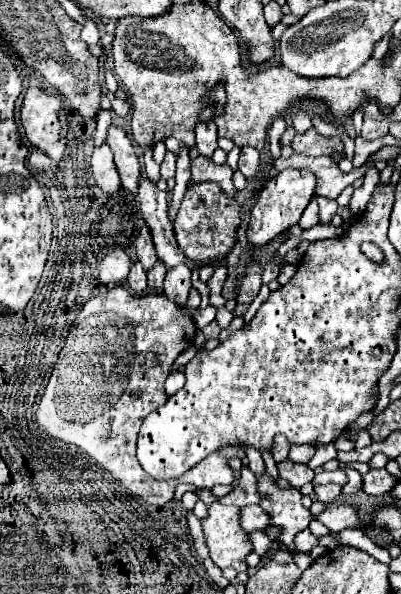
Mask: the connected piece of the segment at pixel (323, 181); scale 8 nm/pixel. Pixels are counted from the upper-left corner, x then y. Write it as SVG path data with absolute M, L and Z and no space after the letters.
M293 155L289 159L279 159L277 161L277 169L283 171L287 167L293 169L307 169L313 171L317 177L317 193L325 195L329 199L337 199L339 193L351 185L357 177L363 177L367 173L367 163L363 163L363 167L353 169L351 173L341 173L337 169L337 165L333 163L333 159L329 157L305 157L305 155Z

